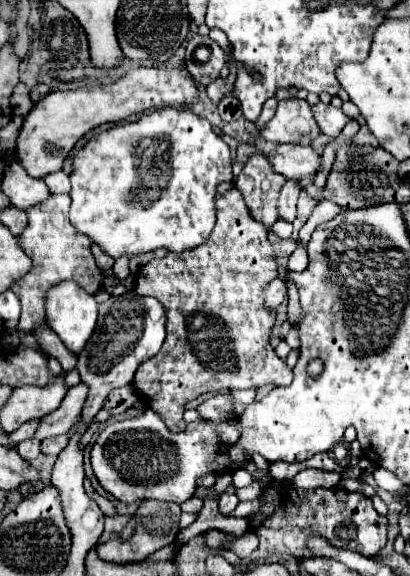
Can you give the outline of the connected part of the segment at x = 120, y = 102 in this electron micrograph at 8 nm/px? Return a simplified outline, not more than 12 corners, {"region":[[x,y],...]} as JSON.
{"region":[[137,68],[109,86],[49,92],[17,134],[33,178],[63,168],[105,122],[193,106],[185,70]]}

